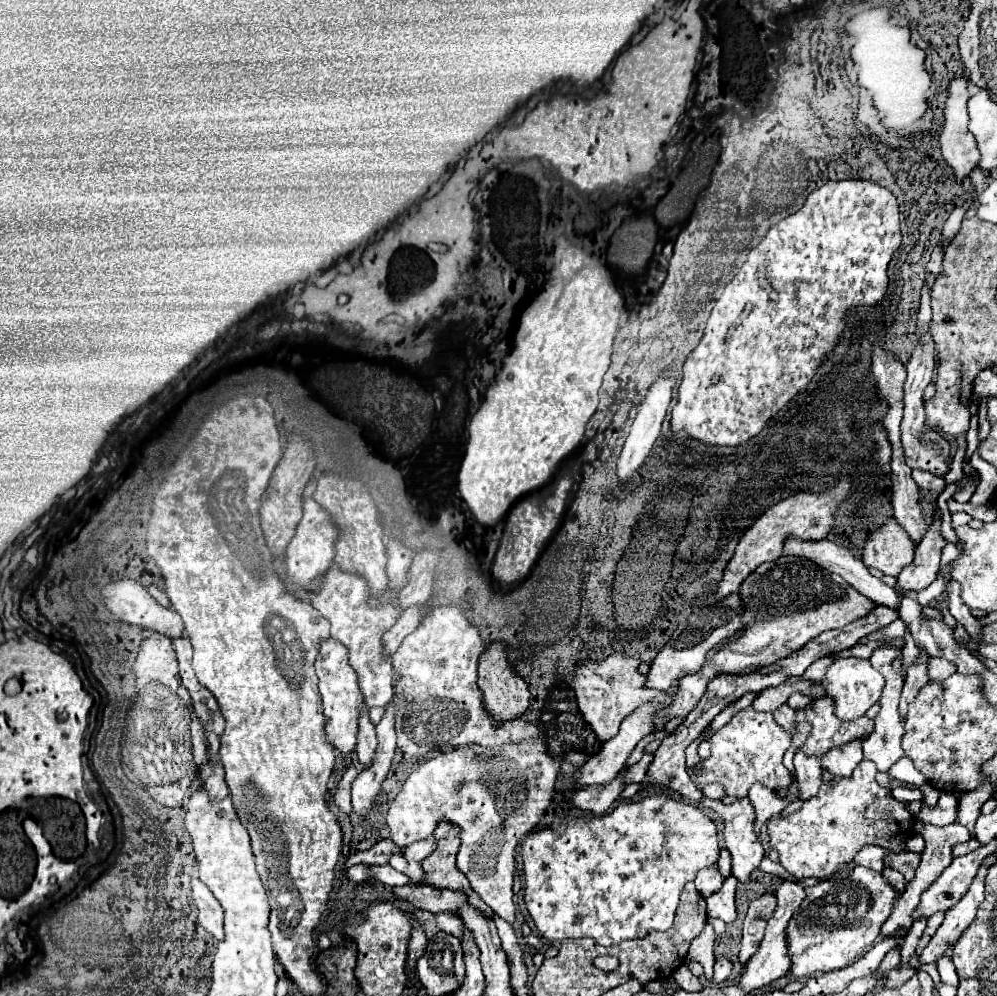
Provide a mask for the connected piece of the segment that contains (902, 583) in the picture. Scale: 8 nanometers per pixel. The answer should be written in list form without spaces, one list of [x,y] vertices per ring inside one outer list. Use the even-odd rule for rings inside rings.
[[[935,509],[931,515],[931,525],[923,541],[915,549],[913,565],[905,567],[897,577],[897,587],[901,591],[921,591],[929,587],[939,571],[941,551],[947,545],[947,539],[941,533],[941,509]]]

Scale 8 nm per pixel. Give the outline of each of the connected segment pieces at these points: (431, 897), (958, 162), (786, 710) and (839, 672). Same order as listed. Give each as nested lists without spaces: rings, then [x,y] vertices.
[[[409,883],[405,887],[397,887],[395,895],[413,903],[421,911],[457,911],[459,905],[467,903],[467,895],[463,891],[433,891],[429,885]]]
[[[953,79],[949,85],[949,99],[945,103],[945,127],[941,131],[941,155],[953,169],[959,183],[977,167],[979,149],[969,131],[969,85],[965,79]]]
[[[781,705],[773,715],[775,715],[777,725],[779,725],[783,731],[787,731],[789,735],[793,735],[795,729],[797,729],[797,723],[795,723],[797,713],[799,713],[799,709],[791,709],[789,705]]]
[[[843,657],[837,659],[831,665],[825,675],[825,689],[827,695],[835,697],[835,709],[837,715],[841,715],[841,719],[857,719],[861,717],[871,705],[875,705],[881,697],[881,689],[883,689],[883,677],[871,667],[869,659],[859,659],[859,657]]]

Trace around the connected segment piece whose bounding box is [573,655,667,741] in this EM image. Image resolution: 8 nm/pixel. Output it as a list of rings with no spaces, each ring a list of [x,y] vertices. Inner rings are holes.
[[[611,655],[603,661],[587,661],[579,667],[573,679],[573,691],[577,705],[585,717],[585,721],[593,727],[599,741],[607,741],[613,735],[617,735],[617,729],[621,721],[639,705],[647,701],[667,701],[667,695],[663,691],[655,689],[643,689],[645,675],[637,671],[639,659],[625,657],[625,655]]]

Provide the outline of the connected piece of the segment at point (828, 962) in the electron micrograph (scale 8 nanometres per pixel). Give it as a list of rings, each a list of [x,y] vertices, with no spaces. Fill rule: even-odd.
[[[853,867],[847,879],[825,879],[817,885],[813,885],[813,901],[811,897],[805,897],[805,901],[799,905],[795,915],[789,919],[787,925],[787,955],[791,957],[791,967],[787,975],[791,977],[813,977],[819,973],[829,973],[841,967],[851,965],[861,957],[879,937],[881,925],[887,921],[893,901],[899,897],[899,893],[889,887],[881,873],[865,869],[865,867]]]

